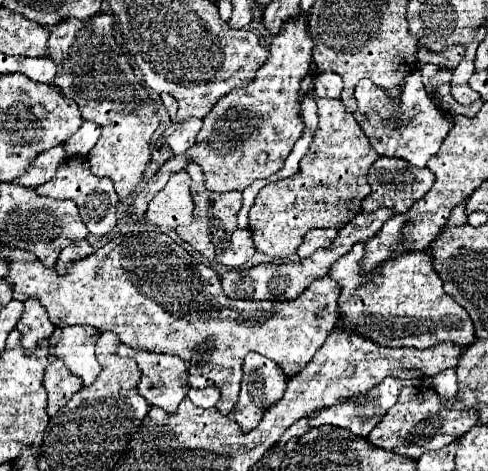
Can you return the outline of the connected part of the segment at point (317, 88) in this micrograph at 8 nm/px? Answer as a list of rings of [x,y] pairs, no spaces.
[[[324,71],[318,73],[314,77],[314,93],[318,97],[330,97],[330,99],[340,99],[342,93],[342,79],[332,73],[332,71]]]

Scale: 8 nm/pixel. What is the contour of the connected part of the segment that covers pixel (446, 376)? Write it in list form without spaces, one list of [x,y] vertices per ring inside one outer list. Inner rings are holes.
[[[444,369],[444,373],[438,373],[438,377],[432,379],[434,389],[438,393],[438,397],[442,399],[444,407],[450,409],[452,403],[456,401],[458,395],[458,379],[456,379],[456,371],[454,369]]]

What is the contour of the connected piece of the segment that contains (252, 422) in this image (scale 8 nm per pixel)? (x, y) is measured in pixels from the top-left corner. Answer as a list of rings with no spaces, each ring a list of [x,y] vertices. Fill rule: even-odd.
[[[250,353],[244,363],[244,379],[240,399],[234,409],[234,419],[244,433],[258,427],[262,415],[282,399],[286,377],[274,361]]]

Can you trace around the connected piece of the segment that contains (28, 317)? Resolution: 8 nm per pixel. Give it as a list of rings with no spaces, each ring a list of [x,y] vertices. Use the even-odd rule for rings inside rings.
[[[36,297],[28,299],[24,305],[26,305],[26,309],[24,309],[24,315],[18,321],[16,329],[22,333],[22,347],[32,351],[32,349],[36,349],[36,345],[42,339],[48,339],[56,327],[48,321],[46,309],[40,305],[40,301]]]

